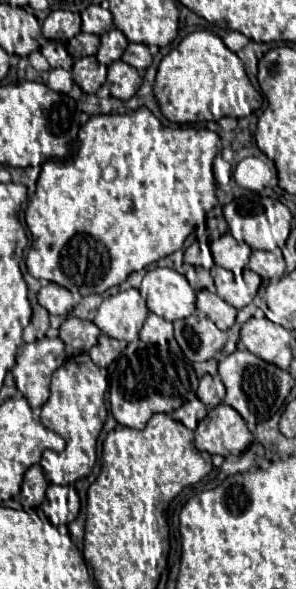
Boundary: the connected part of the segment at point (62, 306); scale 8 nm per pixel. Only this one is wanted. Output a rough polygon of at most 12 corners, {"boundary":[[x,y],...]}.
{"boundary":[[46,284],[38,302],[50,314],[68,316],[74,308],[66,288]]}

